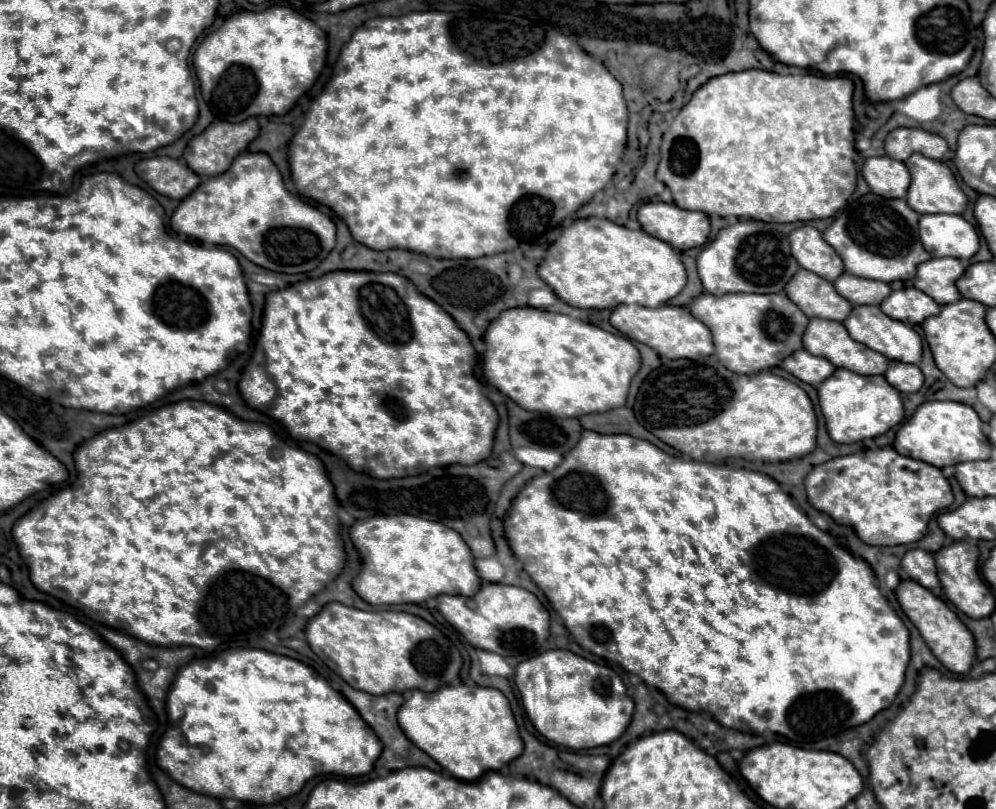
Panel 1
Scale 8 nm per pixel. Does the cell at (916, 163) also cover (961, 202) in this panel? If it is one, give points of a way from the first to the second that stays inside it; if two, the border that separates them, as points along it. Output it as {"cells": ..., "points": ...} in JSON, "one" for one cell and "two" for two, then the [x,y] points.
{"cells":"one","points":[[933,169]]}

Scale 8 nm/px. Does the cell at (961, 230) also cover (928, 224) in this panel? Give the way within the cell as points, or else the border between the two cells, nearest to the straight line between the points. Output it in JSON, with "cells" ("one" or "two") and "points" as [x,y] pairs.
{"cells":"one","points":[[936,227]]}

